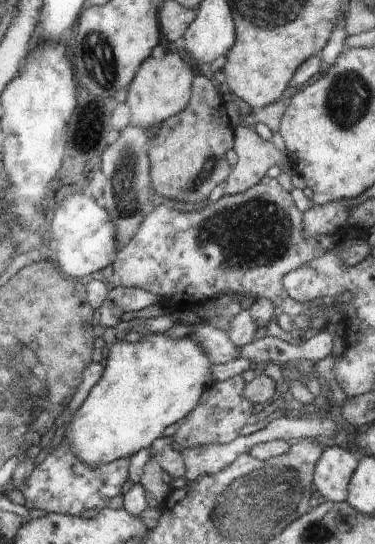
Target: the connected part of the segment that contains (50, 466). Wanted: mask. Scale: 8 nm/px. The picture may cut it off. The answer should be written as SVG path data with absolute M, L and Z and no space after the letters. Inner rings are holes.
M64 436L58 448L54 452L48 452L46 459L30 473L21 490L27 500L24 506L30 509L41 508L47 513L77 517L92 508L106 508L114 496L121 494L120 488L128 480L128 459L130 457L99 467L87 465L71 451L69 438Z

